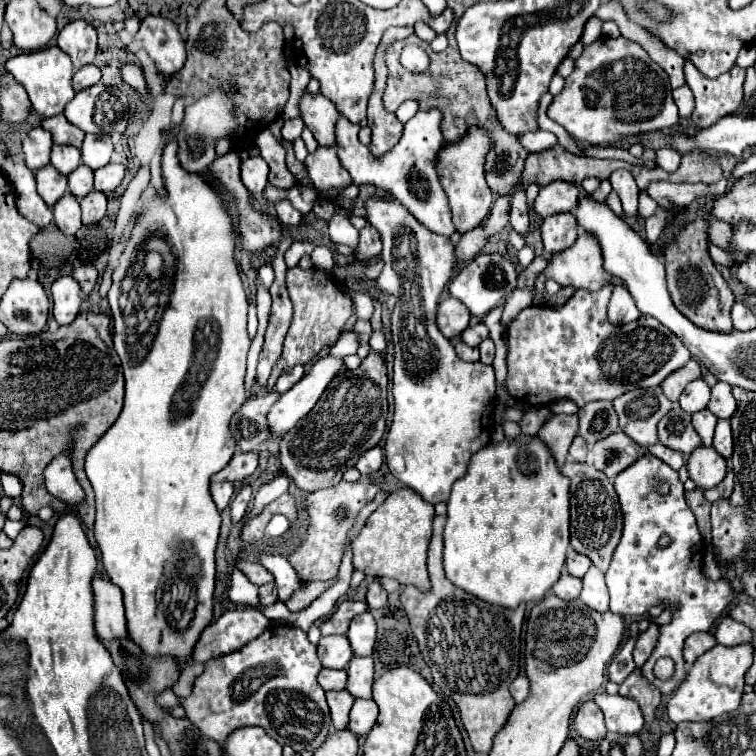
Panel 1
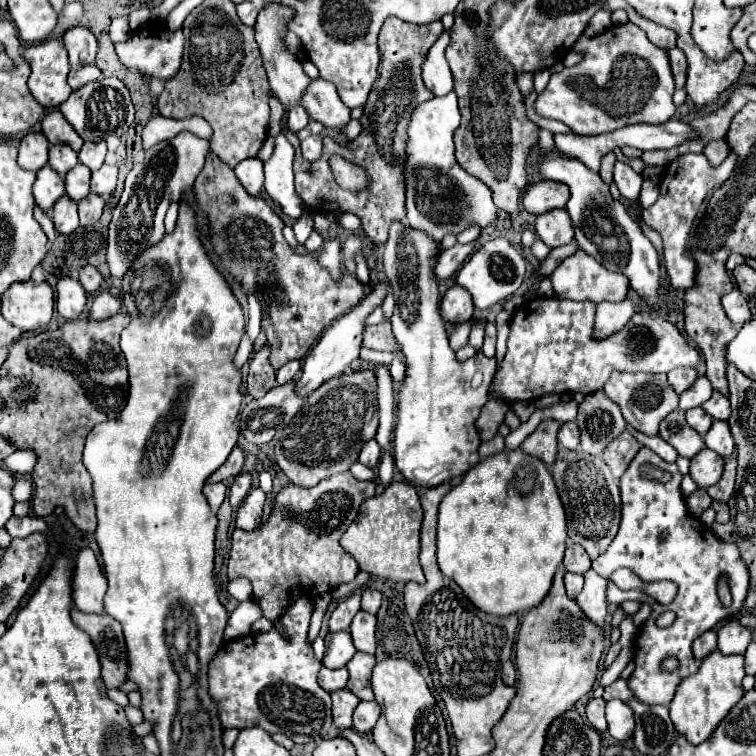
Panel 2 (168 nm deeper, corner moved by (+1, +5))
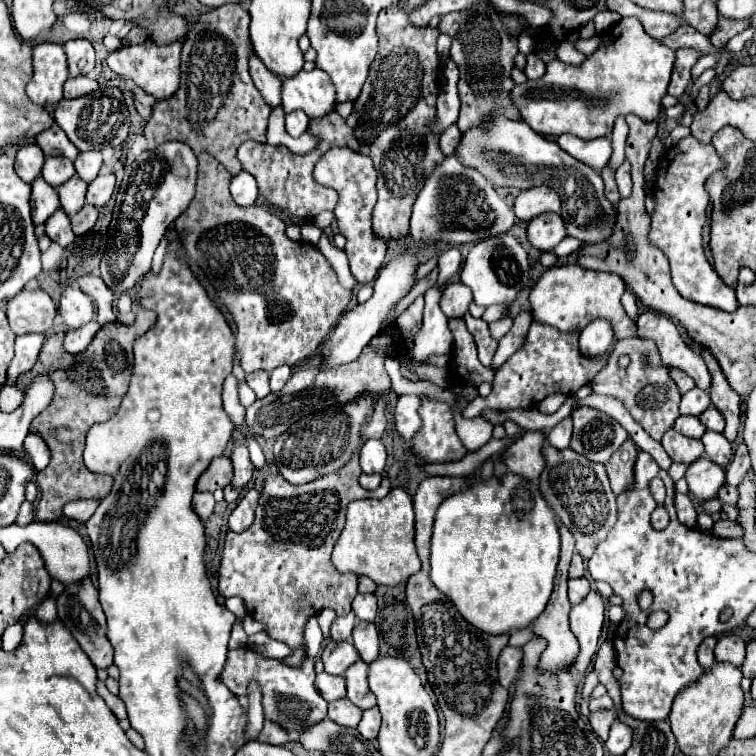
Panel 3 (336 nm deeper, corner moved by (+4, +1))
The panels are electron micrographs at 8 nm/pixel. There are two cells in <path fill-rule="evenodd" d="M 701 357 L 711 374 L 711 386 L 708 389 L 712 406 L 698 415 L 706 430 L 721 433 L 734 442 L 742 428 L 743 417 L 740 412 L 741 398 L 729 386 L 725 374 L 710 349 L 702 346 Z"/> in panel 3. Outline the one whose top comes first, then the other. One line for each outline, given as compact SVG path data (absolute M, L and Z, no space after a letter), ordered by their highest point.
M702 346L700 355L705 360L706 367L708 367L708 371L711 374L711 386L708 389L708 393L712 406L721 412L722 417L725 417L726 426L723 435L729 441L734 442L742 428L743 422L740 412L741 398L729 386L721 366L719 366L716 357L714 357L710 349Z
M710 406L701 415L698 415L706 430L721 433L725 430L725 417L714 406Z

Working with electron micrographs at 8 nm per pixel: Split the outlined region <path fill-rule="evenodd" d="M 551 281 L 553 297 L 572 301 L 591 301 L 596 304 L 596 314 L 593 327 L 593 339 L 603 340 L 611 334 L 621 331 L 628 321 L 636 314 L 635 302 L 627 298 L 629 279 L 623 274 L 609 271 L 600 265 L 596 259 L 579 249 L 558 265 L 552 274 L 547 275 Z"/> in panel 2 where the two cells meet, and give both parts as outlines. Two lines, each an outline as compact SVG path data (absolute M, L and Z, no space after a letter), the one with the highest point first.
M579 249L558 265L552 274L547 275L551 281L553 297L555 299L568 299L572 301L591 303L599 305L602 302L618 303L627 298L629 291L629 279L623 274L609 271L600 265L596 259Z
M626 298L622 302L602 302L596 306L593 339L603 340L621 331L636 314L635 302Z

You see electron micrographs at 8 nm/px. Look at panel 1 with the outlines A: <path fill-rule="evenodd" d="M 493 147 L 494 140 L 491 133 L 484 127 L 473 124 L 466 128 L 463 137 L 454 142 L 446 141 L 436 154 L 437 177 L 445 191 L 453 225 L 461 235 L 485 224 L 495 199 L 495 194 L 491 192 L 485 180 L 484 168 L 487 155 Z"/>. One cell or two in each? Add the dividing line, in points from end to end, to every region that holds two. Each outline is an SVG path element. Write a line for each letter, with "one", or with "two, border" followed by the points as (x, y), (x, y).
A: one

